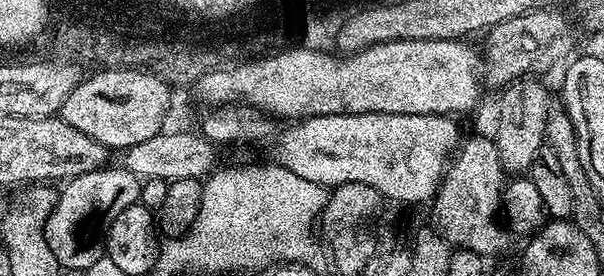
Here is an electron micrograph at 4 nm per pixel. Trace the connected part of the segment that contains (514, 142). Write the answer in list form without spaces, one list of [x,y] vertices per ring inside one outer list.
[[[524,76],[502,89],[497,110],[497,128],[493,132],[501,168],[506,175],[519,176],[528,171],[534,156],[542,149],[546,112],[551,104],[544,86],[533,76]]]

